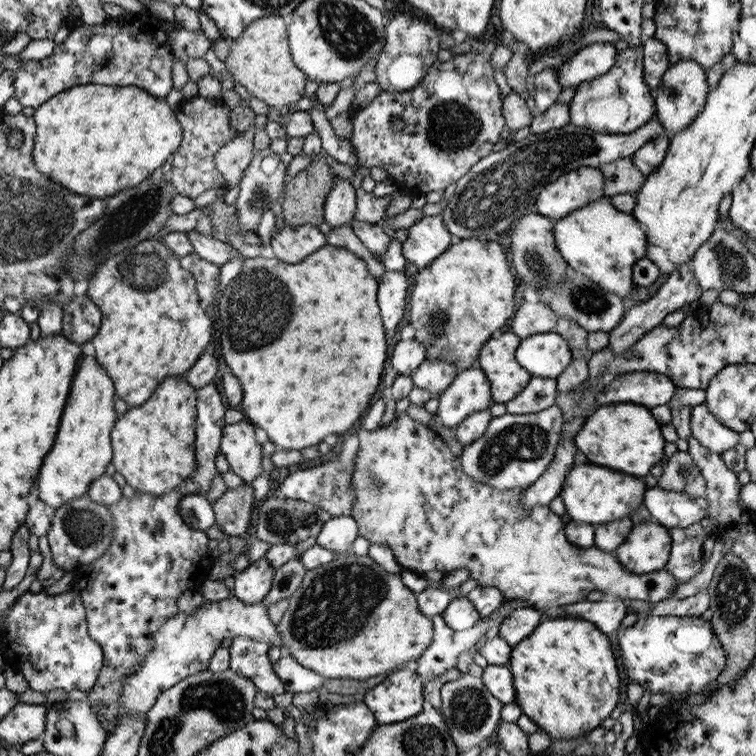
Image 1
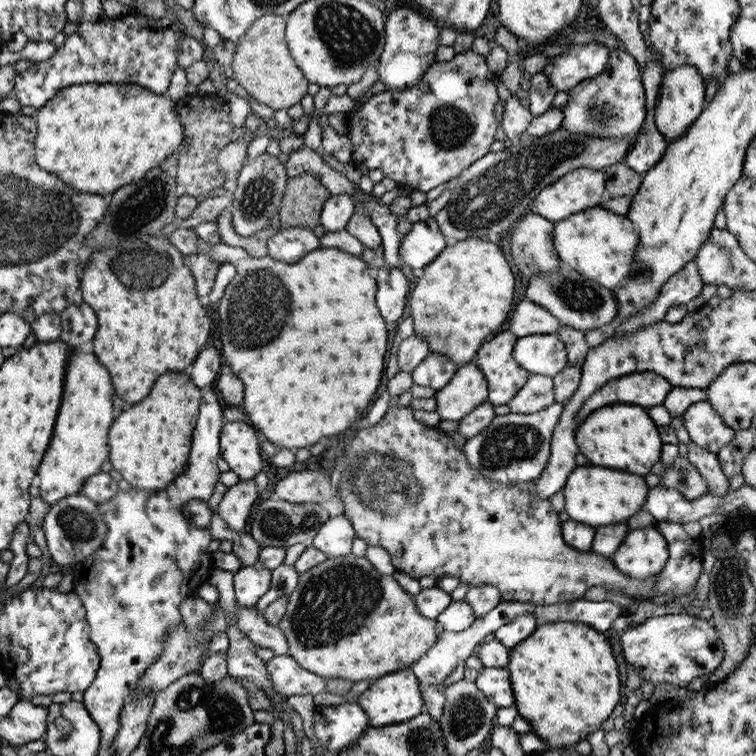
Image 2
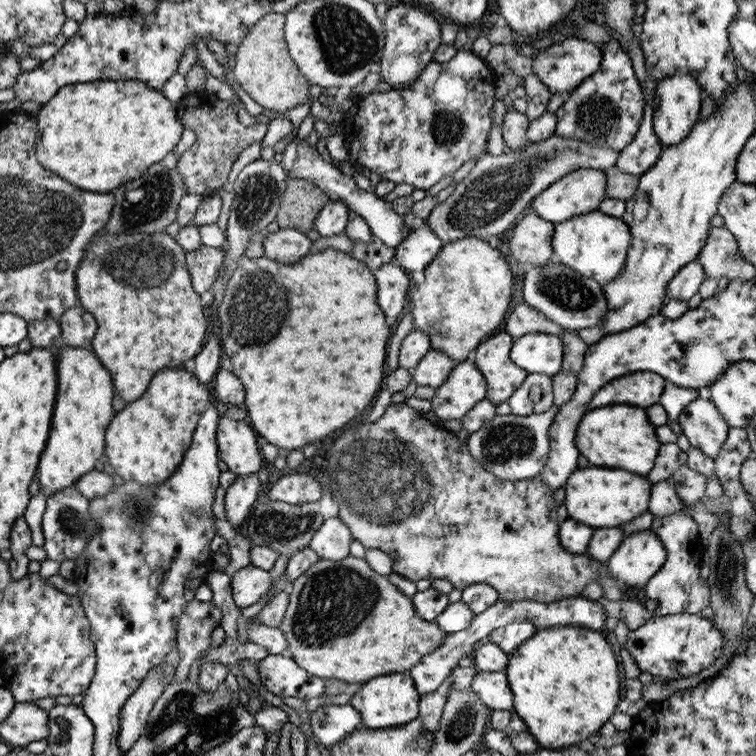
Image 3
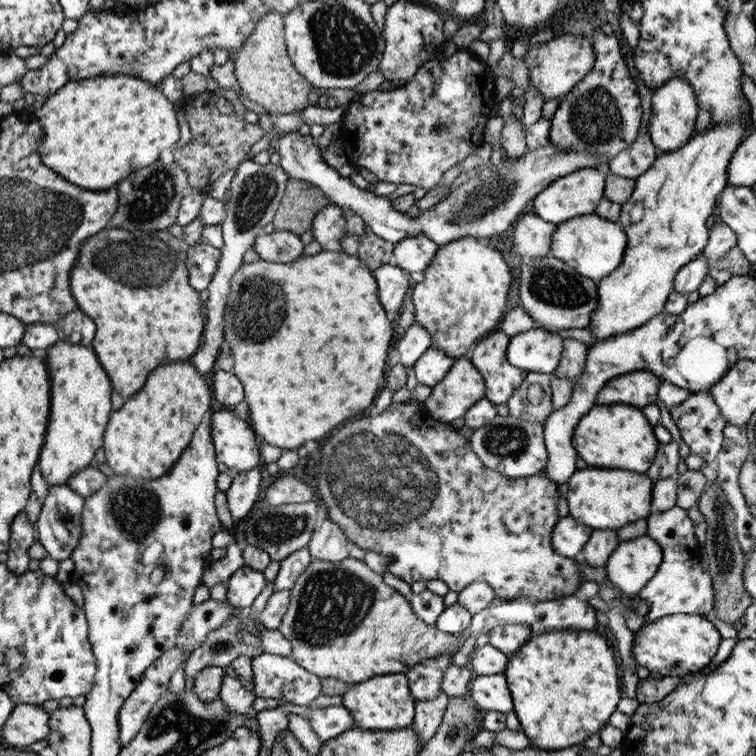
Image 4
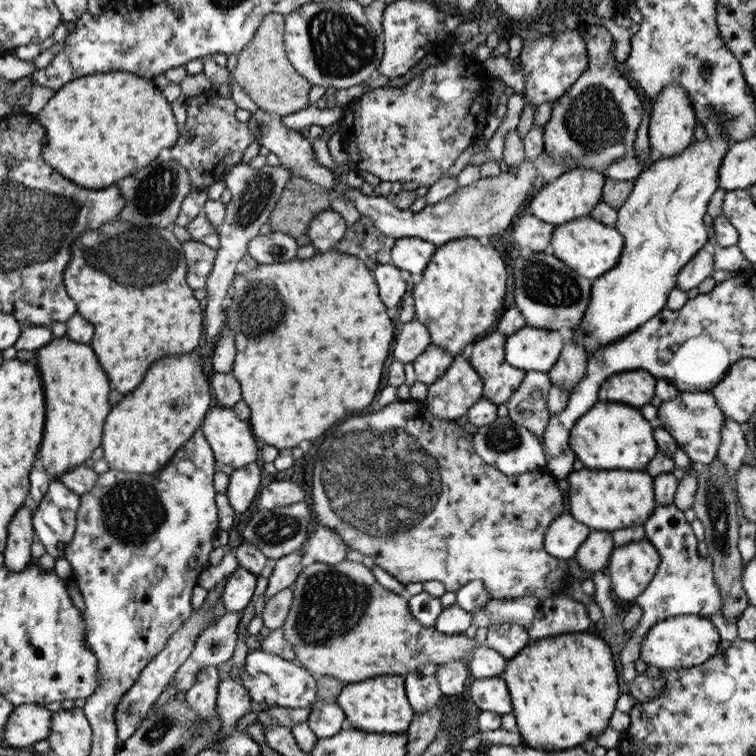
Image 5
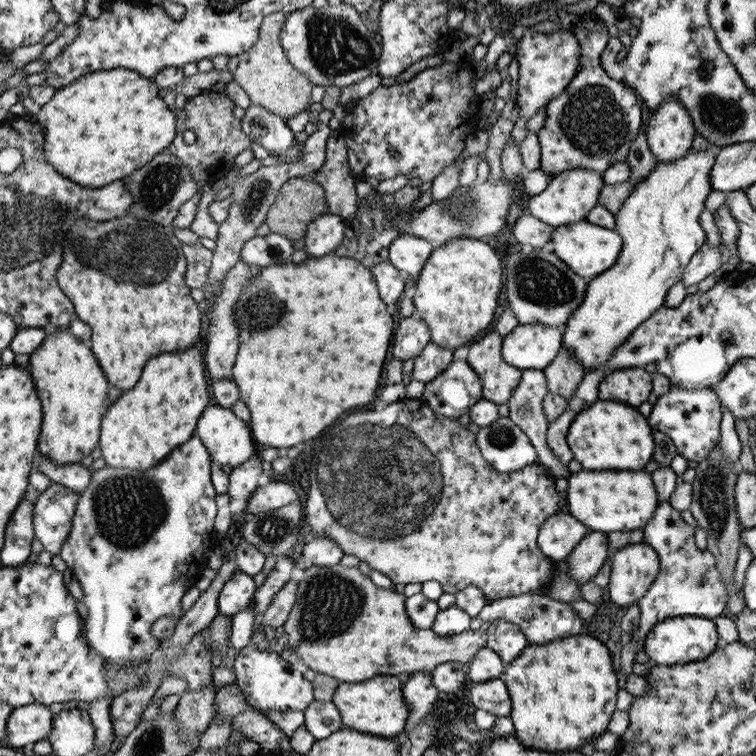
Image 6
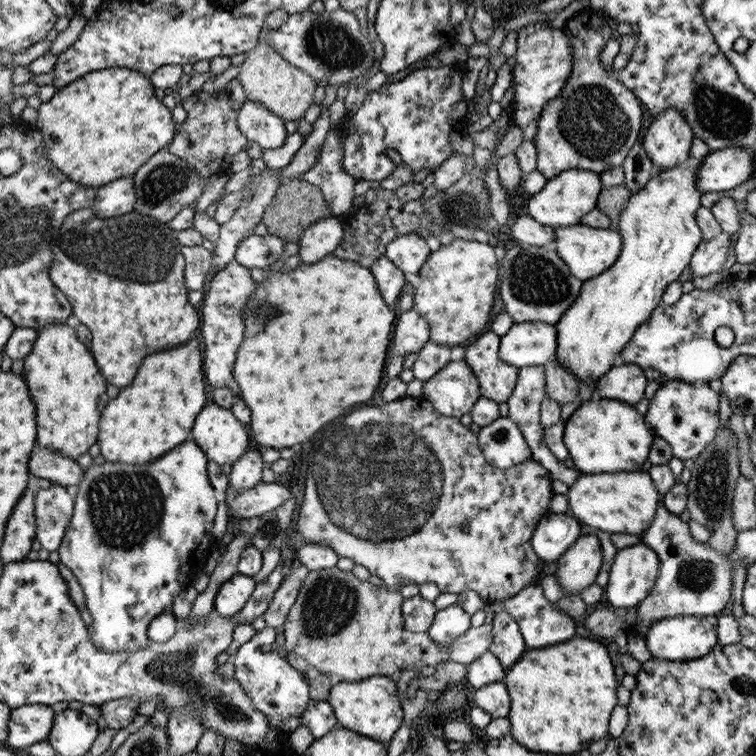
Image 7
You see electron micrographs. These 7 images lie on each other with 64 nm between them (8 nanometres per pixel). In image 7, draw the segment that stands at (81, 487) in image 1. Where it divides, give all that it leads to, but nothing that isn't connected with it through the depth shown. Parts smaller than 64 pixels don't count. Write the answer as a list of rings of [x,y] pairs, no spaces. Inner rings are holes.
[[[68,323],[45,324],[37,329],[37,340],[32,351],[24,358],[23,376],[30,386],[34,403],[37,407],[37,441],[41,447],[51,446],[55,451],[62,453],[75,461],[86,454],[92,444],[100,436],[101,416],[110,402],[106,396],[106,379],[100,371],[93,354],[88,348],[78,342],[76,328]]]

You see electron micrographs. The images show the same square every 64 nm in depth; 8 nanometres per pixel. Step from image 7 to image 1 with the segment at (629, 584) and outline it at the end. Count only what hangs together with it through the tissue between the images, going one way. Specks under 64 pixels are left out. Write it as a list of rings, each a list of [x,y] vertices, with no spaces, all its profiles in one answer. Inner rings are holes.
[[[652,518],[634,525],[626,540],[615,550],[615,555],[626,570],[646,574],[665,568],[671,544],[669,529]]]

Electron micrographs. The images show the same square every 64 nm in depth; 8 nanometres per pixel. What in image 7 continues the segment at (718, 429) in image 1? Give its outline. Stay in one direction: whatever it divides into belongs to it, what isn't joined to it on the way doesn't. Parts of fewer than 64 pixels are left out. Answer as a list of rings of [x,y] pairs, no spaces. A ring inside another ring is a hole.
[[[664,378],[658,391],[654,394],[654,398],[649,400],[644,420],[655,437],[663,438],[670,444],[673,458],[682,461],[688,460],[688,458],[695,459],[699,452],[702,452],[702,449],[714,440],[718,427],[722,424],[719,420],[719,398],[713,384],[701,383],[700,381],[687,383],[683,380]]]

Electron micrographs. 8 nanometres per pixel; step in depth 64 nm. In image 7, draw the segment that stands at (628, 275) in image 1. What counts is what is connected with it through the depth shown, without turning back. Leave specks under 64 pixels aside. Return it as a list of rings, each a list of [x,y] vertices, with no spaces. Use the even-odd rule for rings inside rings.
[[[585,224],[558,227],[555,229],[556,253],[567,264],[571,275],[587,281],[608,270],[621,254],[623,238],[612,228],[592,228]]]

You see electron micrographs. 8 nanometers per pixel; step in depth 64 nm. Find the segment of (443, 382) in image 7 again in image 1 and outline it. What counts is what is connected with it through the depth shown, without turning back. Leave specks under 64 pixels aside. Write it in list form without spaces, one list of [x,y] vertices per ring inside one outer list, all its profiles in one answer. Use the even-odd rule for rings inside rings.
[[[478,365],[461,369],[437,397],[438,420],[447,428],[456,428],[470,414],[490,408],[492,397],[488,377]]]

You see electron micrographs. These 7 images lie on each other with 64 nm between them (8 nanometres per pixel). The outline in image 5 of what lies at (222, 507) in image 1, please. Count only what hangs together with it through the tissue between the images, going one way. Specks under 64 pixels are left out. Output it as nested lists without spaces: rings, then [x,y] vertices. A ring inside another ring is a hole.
[[[257,463],[236,469],[229,475],[229,485],[225,494],[236,514],[242,514],[253,505],[261,488],[261,478],[262,473]]]

